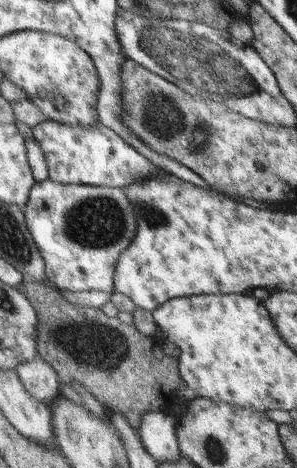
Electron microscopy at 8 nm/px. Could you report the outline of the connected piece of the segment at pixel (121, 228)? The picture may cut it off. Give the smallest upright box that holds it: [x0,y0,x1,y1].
[26,179,139,291]

